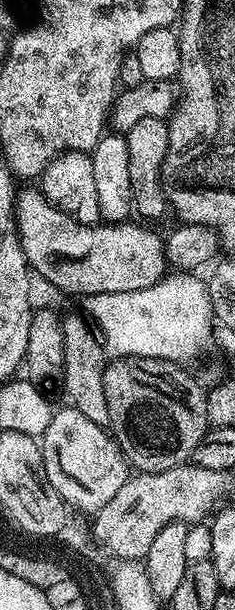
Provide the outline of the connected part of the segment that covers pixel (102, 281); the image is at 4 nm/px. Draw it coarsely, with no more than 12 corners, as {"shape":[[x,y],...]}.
{"shape":[[18,192],[32,272],[67,295],[133,293],[168,274],[142,222],[82,223]]}

